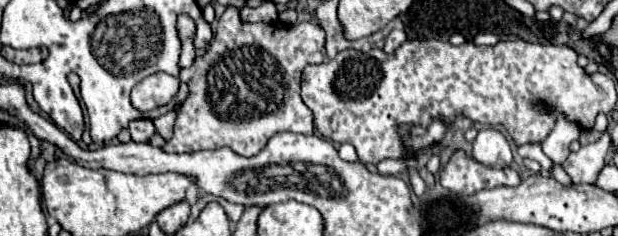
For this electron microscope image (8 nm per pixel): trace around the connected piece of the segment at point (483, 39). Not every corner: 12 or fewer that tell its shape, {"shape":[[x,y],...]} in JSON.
{"shape":[[483,32],[473,38],[477,46],[493,46],[499,40],[511,40],[511,36],[495,36]]}

